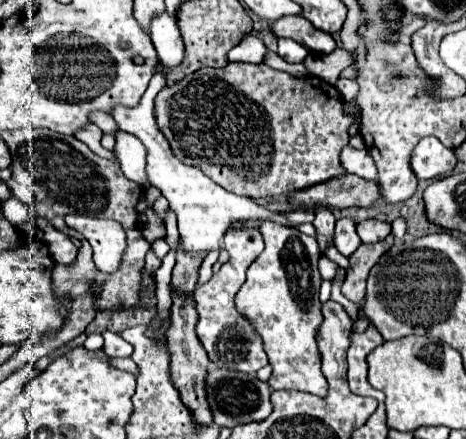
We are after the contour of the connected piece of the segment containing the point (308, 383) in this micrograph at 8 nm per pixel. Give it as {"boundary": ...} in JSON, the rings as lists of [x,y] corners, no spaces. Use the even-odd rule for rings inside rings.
{"boundary":[[[263,220],[259,232],[263,234],[265,250],[251,262],[247,282],[237,292],[235,306],[245,318],[255,322],[255,328],[263,338],[273,368],[269,386],[273,390],[299,390],[325,398],[329,384],[321,374],[321,358],[315,342],[321,320],[321,276],[317,270],[319,244],[313,236],[273,220]]]}

